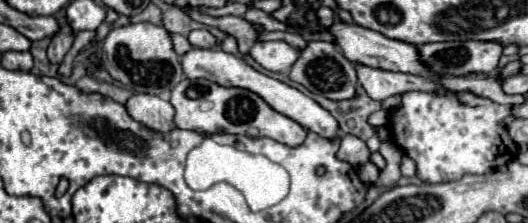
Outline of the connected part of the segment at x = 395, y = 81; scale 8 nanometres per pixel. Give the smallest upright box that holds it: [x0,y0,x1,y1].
[354,64,444,100]

